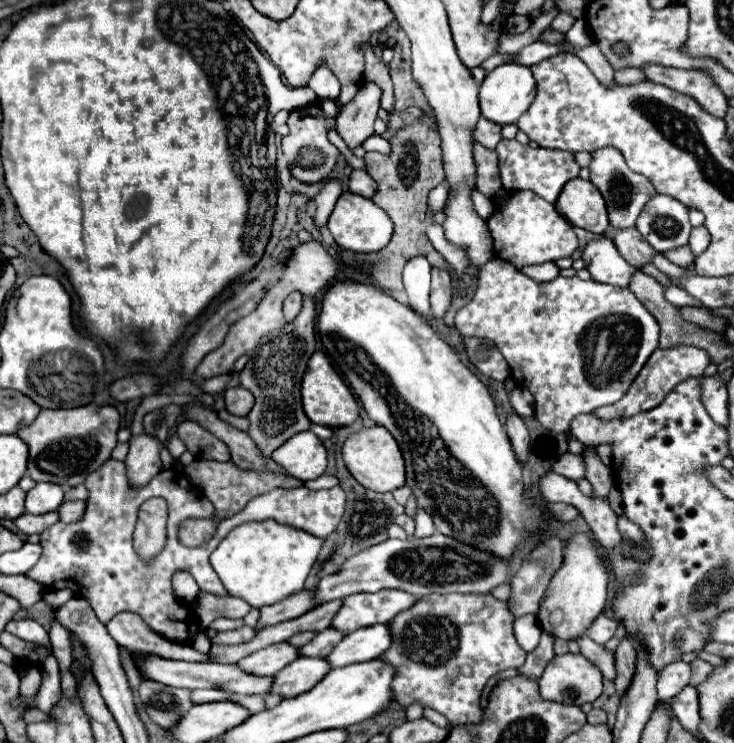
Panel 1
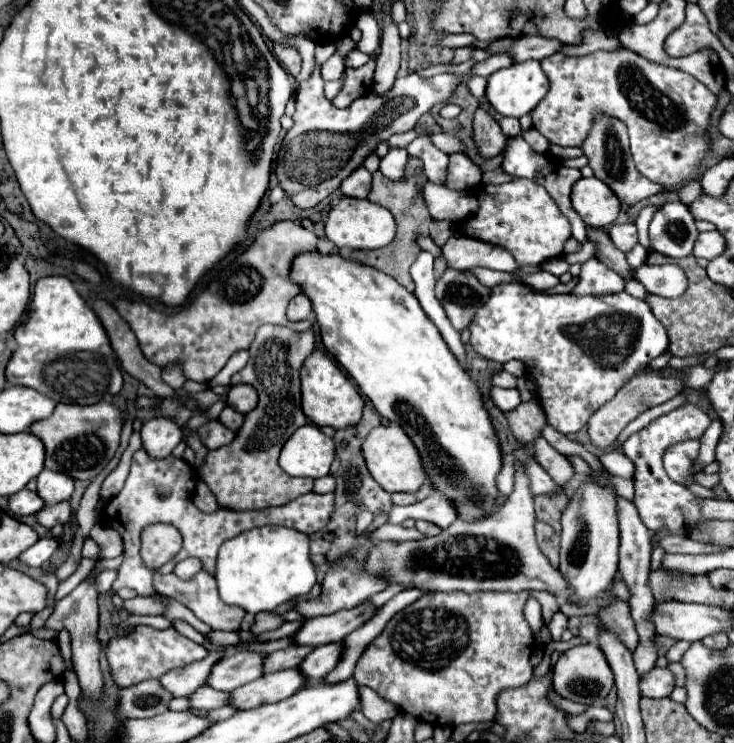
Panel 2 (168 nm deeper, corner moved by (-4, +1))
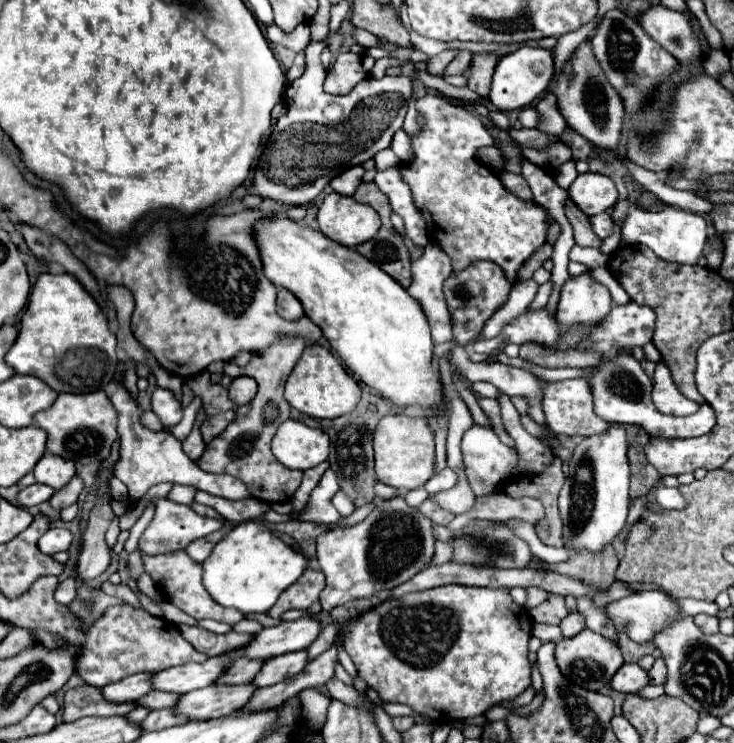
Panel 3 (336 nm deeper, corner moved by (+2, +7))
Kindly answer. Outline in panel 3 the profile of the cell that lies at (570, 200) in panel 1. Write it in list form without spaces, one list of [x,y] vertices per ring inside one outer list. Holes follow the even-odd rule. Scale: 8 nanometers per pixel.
[[[600,173],[578,175],[568,189],[568,195],[586,215],[610,211],[618,199],[618,191],[612,179]]]

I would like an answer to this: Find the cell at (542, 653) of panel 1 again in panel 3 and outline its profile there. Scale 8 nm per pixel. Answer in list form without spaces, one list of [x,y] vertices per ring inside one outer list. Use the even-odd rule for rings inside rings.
[[[550,595],[542,605],[530,609],[534,623],[550,623],[550,625],[560,625],[566,613],[568,609],[564,605],[564,597],[560,595]]]

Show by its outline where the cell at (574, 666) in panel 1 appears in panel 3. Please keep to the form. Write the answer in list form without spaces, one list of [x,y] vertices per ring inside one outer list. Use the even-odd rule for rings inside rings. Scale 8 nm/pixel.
[[[590,629],[580,631],[576,637],[558,641],[556,643],[556,661],[558,661],[562,675],[568,681],[572,681],[584,689],[590,689],[590,691],[600,691],[602,687],[606,687],[610,683],[612,675],[624,665],[620,645],[594,633],[594,631],[590,631]]]

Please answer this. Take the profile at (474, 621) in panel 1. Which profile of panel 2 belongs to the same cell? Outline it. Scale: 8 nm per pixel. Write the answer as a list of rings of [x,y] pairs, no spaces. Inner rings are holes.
[[[526,591],[524,593],[472,593],[472,595],[466,595],[466,593],[430,593],[430,595],[424,595],[418,601],[414,601],[412,605],[408,605],[404,611],[396,613],[396,617],[392,617],[386,623],[384,631],[364,649],[364,653],[360,655],[356,669],[354,669],[356,681],[360,681],[360,685],[374,689],[382,699],[398,705],[404,713],[410,713],[416,719],[422,719],[422,721],[432,723],[432,725],[456,727],[460,723],[492,723],[494,713],[496,713],[496,695],[500,693],[500,689],[520,687],[526,681],[530,681],[530,677],[532,677],[532,667],[530,667],[528,659],[530,659],[530,653],[532,653],[536,643],[532,639],[530,627],[524,619],[524,613],[522,613],[526,599],[528,599]]]

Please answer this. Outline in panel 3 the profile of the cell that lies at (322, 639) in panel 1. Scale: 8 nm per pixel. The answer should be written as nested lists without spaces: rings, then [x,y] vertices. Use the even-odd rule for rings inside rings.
[[[244,657],[234,659],[230,663],[230,671],[226,671],[226,675],[218,679],[218,683],[250,683],[262,665],[264,661],[258,659],[244,659]]]

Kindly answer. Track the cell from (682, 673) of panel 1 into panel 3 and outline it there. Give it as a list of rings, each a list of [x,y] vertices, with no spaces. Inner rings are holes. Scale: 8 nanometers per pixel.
[[[624,663],[610,681],[610,687],[622,693],[638,693],[644,685],[648,685],[648,673],[636,663]]]

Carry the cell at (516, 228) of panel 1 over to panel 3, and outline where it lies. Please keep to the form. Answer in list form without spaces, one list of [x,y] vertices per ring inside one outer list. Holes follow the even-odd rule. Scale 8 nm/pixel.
[[[434,95],[420,97],[416,101],[416,111],[422,115],[422,131],[410,137],[412,159],[408,161],[408,167],[402,169],[402,179],[406,179],[406,183],[410,185],[414,205],[422,211],[426,219],[428,237],[434,239],[434,243],[438,243],[450,255],[454,263],[454,271],[466,269],[468,263],[486,259],[500,265],[508,281],[516,281],[516,273],[522,267],[522,263],[538,247],[546,243],[546,229],[548,229],[550,213],[536,203],[524,203],[512,193],[508,193],[504,185],[500,183],[498,175],[494,175],[488,167],[484,167],[478,161],[476,151],[480,147],[494,145],[490,131],[484,127],[484,123],[478,117]]]

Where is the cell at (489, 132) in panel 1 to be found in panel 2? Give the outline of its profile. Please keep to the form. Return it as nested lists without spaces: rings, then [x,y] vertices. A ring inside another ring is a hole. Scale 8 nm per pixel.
[[[502,117],[502,119],[498,119],[498,125],[500,125],[502,133],[506,133],[506,137],[512,137],[512,135],[520,133],[518,119],[506,119],[506,117]]]

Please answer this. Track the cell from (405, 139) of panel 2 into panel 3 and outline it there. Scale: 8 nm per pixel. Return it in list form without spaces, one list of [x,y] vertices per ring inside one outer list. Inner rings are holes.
[[[384,149],[384,151],[378,151],[374,155],[374,163],[376,163],[376,169],[380,171],[380,169],[388,169],[392,165],[398,165],[400,161],[398,161],[398,157],[390,149]]]

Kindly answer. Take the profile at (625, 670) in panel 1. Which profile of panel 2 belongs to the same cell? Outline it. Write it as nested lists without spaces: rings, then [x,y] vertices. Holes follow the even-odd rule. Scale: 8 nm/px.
[[[614,601],[608,609],[602,609],[598,615],[608,629],[618,633],[618,637],[620,637],[620,641],[624,641],[626,649],[632,649],[632,651],[636,649],[638,633],[634,629],[634,621],[630,617],[626,601]]]

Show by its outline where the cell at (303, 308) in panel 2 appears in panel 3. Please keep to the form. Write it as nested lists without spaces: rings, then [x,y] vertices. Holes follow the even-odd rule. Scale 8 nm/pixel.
[[[280,289],[278,291],[278,315],[288,319],[288,321],[296,321],[300,317],[304,317],[304,309],[302,309],[302,303],[286,289]]]

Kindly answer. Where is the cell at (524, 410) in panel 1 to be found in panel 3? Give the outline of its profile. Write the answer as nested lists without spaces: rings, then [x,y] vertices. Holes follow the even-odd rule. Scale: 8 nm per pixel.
[[[486,381],[474,383],[472,391],[476,391],[476,395],[480,395],[480,397],[492,397],[492,399],[498,399],[498,395],[500,395],[500,391],[492,383],[486,383]]]

